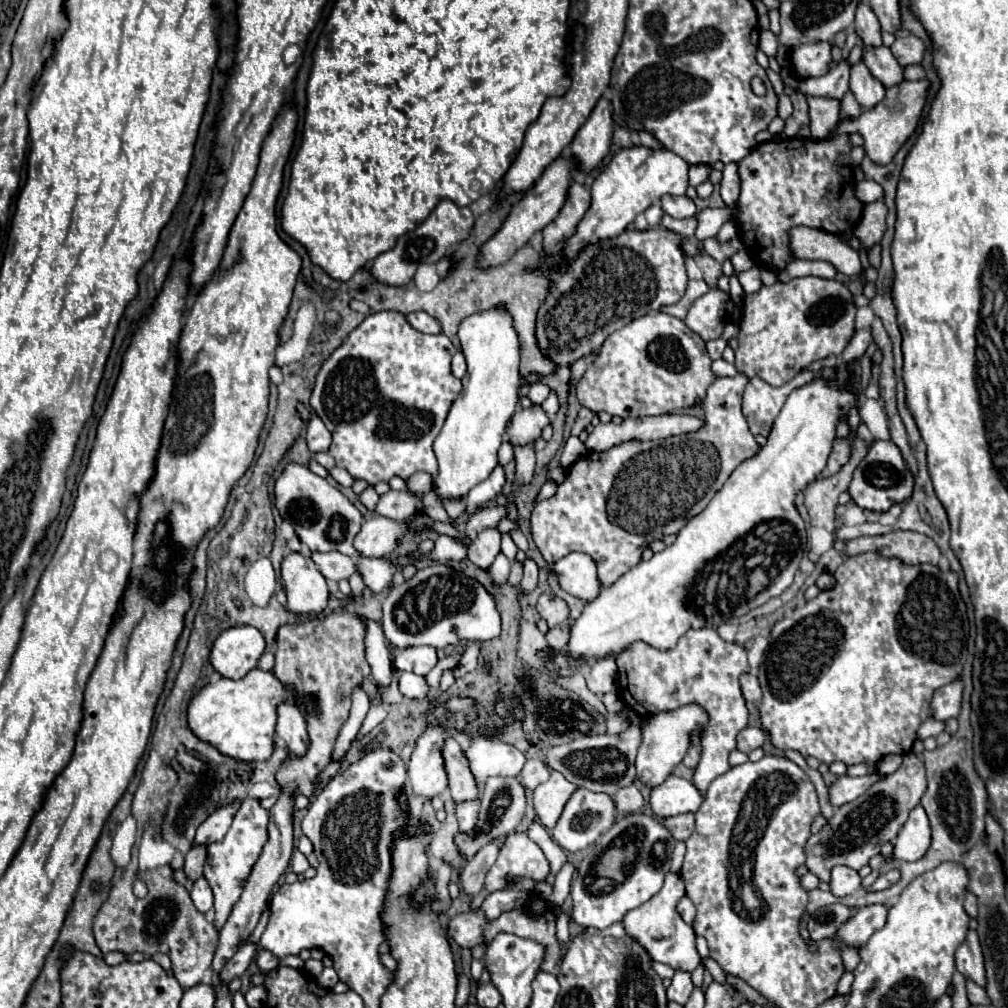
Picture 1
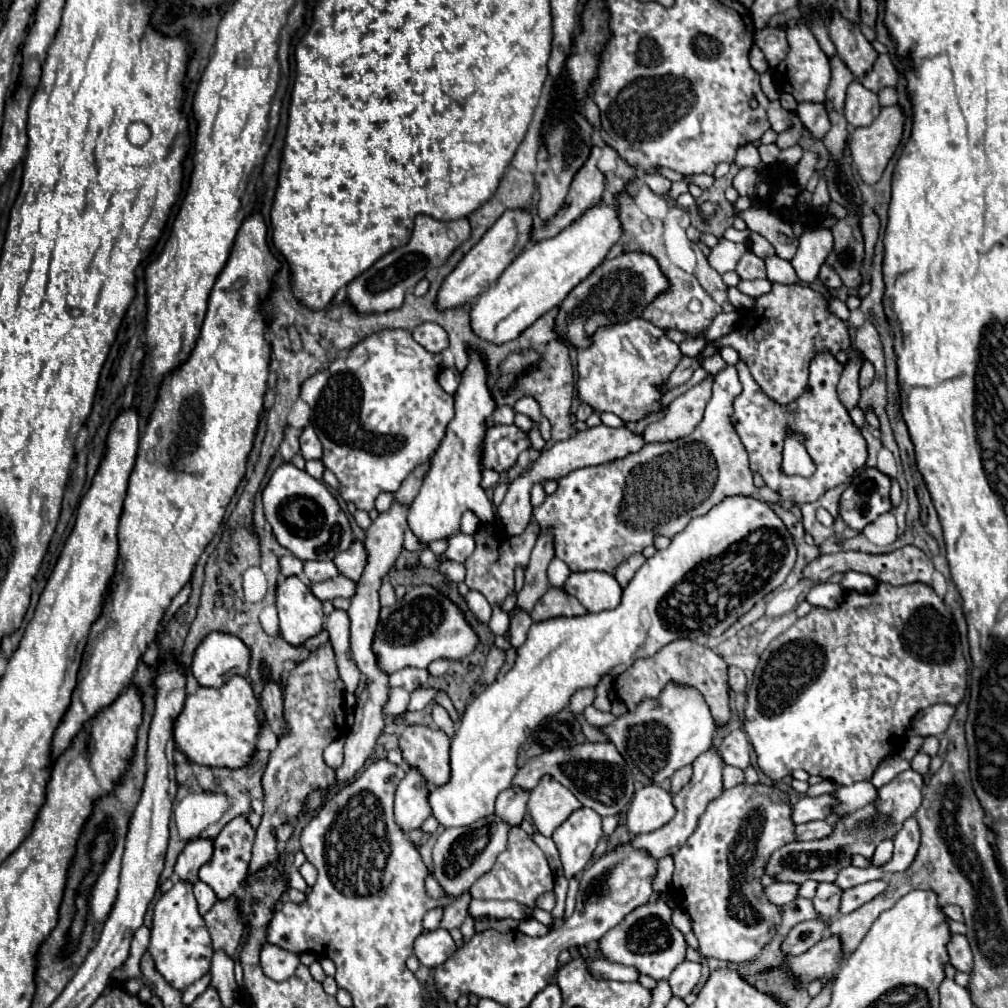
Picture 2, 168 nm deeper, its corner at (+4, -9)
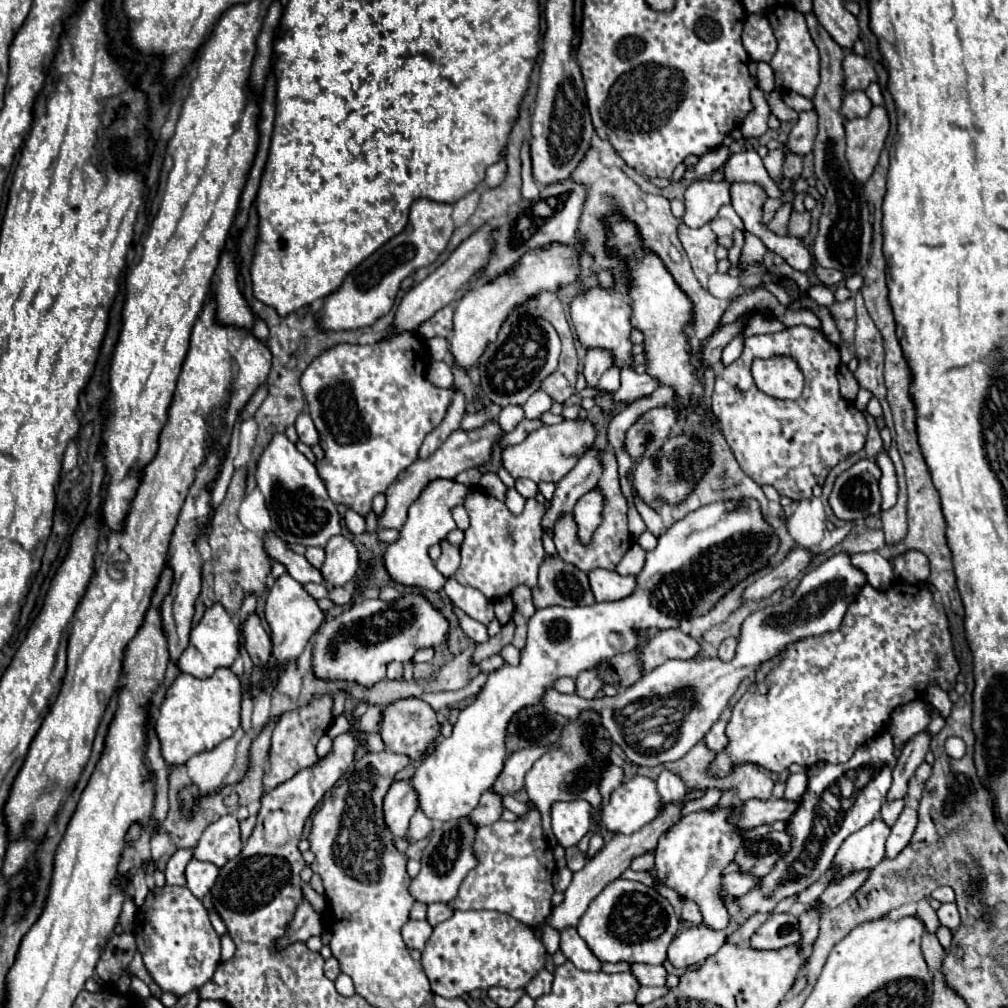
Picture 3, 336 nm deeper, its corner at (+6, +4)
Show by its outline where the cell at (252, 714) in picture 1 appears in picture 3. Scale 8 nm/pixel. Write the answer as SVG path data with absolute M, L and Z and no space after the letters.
M218 668L210 678L204 680L192 678L190 674L178 674L178 678L166 690L154 724L162 758L170 766L186 764L192 756L212 750L222 740L230 738L240 726L240 700L242 684L230 668Z

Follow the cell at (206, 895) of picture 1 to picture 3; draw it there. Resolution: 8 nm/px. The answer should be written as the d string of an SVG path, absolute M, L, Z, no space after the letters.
M192 858L186 866L186 886L196 898L204 898L218 878L218 866Z

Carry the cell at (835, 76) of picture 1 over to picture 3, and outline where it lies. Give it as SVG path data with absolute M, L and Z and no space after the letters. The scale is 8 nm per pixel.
M800 112L800 120L796 122L796 126L790 130L788 134L788 142L784 144L784 152L794 152L798 156L806 156L808 152L812 152L814 146L814 138L818 132L818 118L816 112Z

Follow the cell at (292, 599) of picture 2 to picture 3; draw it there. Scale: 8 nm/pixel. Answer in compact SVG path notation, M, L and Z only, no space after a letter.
M282 574L266 598L266 620L268 620L268 626L272 630L274 670L260 670L262 676L258 676L258 668L254 668L254 674L252 674L252 688L254 690L274 688L280 672L284 672L290 662L296 662L300 658L310 636L324 622L324 616L322 616L322 610L318 608L316 600L304 590L304 586L300 582L296 582L290 574Z

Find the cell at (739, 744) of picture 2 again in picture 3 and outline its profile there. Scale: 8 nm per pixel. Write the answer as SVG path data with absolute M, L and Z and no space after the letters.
M718 720L718 722L712 726L712 730L710 730L710 732L704 736L704 740L702 740L708 750L720 752L720 750L728 744L728 738L726 738L724 730L726 730L726 722L724 722L724 720Z

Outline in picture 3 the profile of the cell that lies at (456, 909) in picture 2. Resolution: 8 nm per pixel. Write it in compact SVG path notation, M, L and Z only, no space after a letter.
M430 904L428 912L426 912L426 922L430 926L436 926L436 924L448 920L450 916L452 916L452 910L448 910L446 904Z

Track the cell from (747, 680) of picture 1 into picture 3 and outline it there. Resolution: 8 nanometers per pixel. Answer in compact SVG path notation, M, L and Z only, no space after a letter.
M728 636L728 638L722 640L722 644L720 644L720 648L718 648L718 658L724 660L724 662L728 662L728 658L732 658L734 650L736 650L736 638Z

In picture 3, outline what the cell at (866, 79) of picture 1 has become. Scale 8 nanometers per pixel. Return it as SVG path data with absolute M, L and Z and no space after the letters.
M854 90L852 94L846 94L844 96L844 102L842 102L842 110L840 112L844 114L844 118L852 120L852 118L868 116L870 110L872 110L870 98L862 90Z

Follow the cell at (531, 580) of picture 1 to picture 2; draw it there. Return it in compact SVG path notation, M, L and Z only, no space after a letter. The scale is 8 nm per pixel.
M514 607L508 615L510 615L510 643L512 643L512 647L520 647L526 641L532 619L520 607Z

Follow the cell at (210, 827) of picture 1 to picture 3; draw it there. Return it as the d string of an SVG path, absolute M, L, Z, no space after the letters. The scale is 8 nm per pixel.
M178 850L178 852L170 858L170 862L168 862L166 870L164 870L164 874L166 874L166 884L168 884L168 886L184 886L184 884L186 884L184 868L186 868L186 864L190 862L190 858L192 858L192 850Z

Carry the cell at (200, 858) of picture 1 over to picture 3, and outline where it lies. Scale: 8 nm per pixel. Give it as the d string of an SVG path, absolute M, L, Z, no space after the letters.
M164 886L158 896L146 896L144 912L136 914L134 936L144 966L162 992L172 992L178 998L198 990L220 964L220 936L210 924L204 904L186 886Z

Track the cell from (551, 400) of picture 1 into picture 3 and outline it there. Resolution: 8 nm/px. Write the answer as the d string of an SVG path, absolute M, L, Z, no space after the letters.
M506 406L506 408L502 408L502 412L498 416L498 426L504 432L512 432L522 418L524 418L524 410L520 406Z

